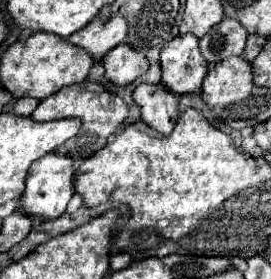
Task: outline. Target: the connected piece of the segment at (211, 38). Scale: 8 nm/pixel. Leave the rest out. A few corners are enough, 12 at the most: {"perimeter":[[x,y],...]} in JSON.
{"perimeter":[[231,17],[201,39],[203,57],[215,65],[241,55],[247,29]]}

